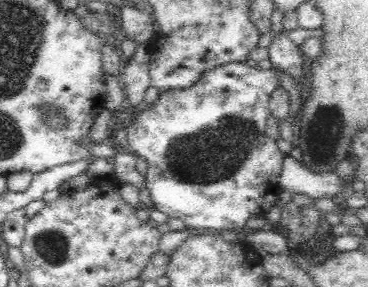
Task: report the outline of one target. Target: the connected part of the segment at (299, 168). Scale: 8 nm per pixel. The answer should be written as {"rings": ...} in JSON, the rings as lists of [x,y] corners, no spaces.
{"rings":[[[293,152],[283,158],[278,190],[314,200],[326,196],[332,197],[337,192],[347,194],[350,190],[342,187],[341,182],[336,174],[315,173],[302,163],[296,152]]]}

